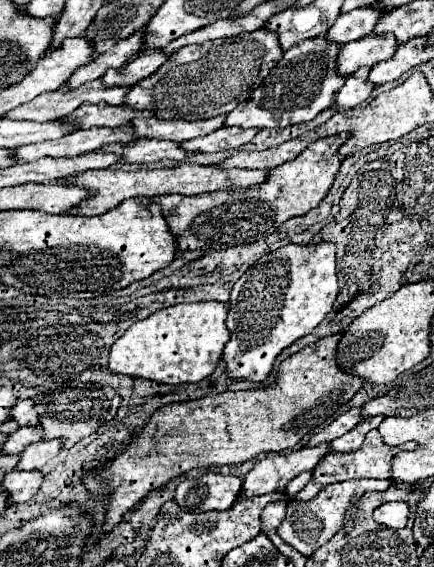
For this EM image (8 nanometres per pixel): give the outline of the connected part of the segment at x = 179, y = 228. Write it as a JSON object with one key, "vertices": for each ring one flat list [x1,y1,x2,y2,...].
{"vertices":[[339,133,321,141,313,141,297,159,275,167,269,179,261,185,253,185,249,189,213,191,193,197,165,195,153,197,153,203,161,205,163,215,173,229,173,235,177,237,179,251,197,249,209,253,265,239,275,233,277,227,287,219,305,215,323,201,343,161,343,157,339,155,339,147,349,137,349,133]]}

